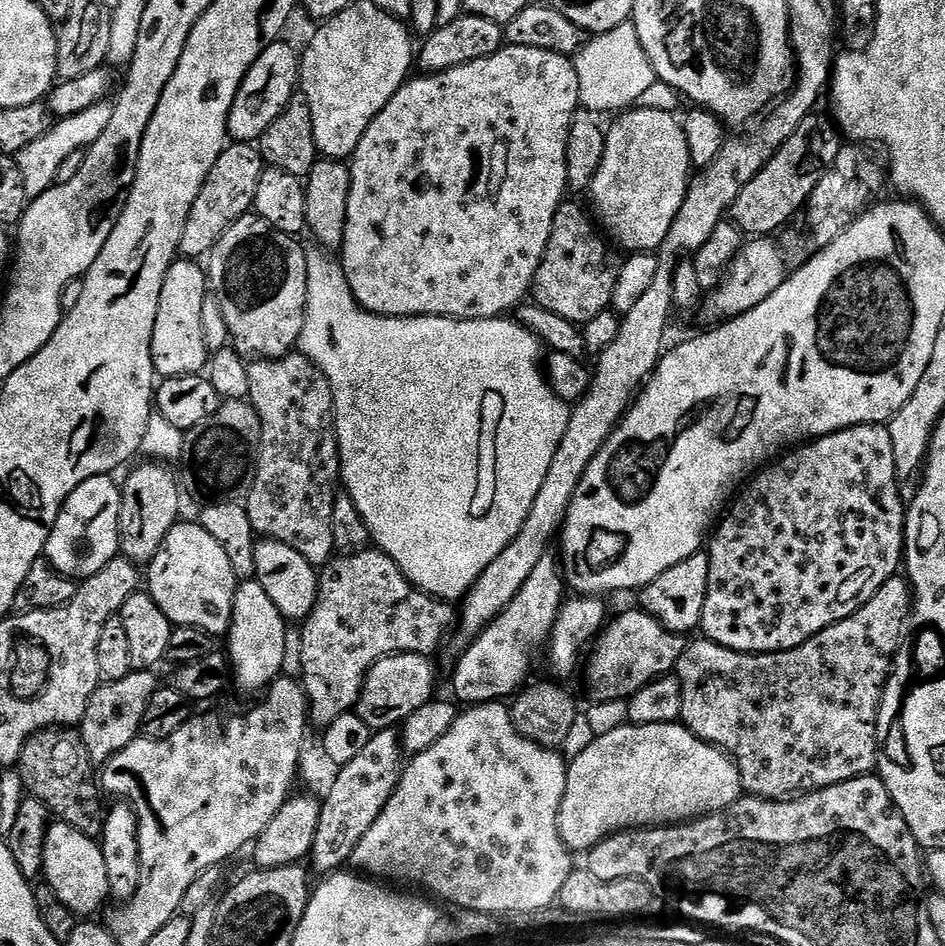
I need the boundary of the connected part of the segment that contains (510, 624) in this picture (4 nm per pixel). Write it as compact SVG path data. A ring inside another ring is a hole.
M545 554L538 558L538 566L534 566L530 578L522 582L522 590L518 590L514 602L510 602L504 613L461 651L465 652L452 672L451 695L461 705L475 706L500 702L505 699L503 696L511 697L519 693L529 679L527 676L532 668L532 659L539 652L541 655L552 635L552 627L565 599L566 585L559 559Z

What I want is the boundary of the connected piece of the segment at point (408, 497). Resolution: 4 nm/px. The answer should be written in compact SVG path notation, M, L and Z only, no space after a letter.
M313 247L307 249L308 293L298 352L310 358L310 362L314 362L314 366L318 366L318 370L322 370L330 382L343 491L354 498L354 506L358 506L368 527L371 543L394 561L412 587L425 592L427 596L435 596L437 600L463 601L482 570L486 570L486 566L490 566L490 562L494 562L494 558L498 558L498 554L502 554L502 550L514 542L518 530L522 530L522 522L526 522L526 514L530 514L530 506L534 506L534 497L546 478L546 470L550 470L550 462L554 462L558 442L562 442L562 434L566 434L569 405L556 397L548 385L542 371L540 340L515 319L451 320L449 316L379 316L367 312L354 298L339 259L323 247Z

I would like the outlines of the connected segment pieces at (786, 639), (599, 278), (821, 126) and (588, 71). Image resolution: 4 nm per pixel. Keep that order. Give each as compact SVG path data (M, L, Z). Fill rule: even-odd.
M859 424L829 436L822 436L819 440L811 441L781 455L775 462L757 471L747 487L735 497L736 505L734 500L727 509L728 517L724 521L723 519L719 521L720 529L718 524L706 544L710 578L706 590L706 606L702 606L699 627L703 639L712 640L715 644L721 644L735 652L785 652L802 646L802 642L814 638L822 630L853 616L863 604L874 598L874 594L878 594L878 590L887 580L901 571L904 559L906 500L900 497L900 487L902 484L896 476L894 445L890 440L890 430L883 424Z
M571 202L561 204L556 212L556 221L552 227L550 242L546 246L546 254L538 266L532 283L531 295L535 303L541 304L546 310L554 310L554 314L562 314L562 318L578 326L589 324L594 318L598 318L598 314L609 311L622 263L621 257L618 258L612 253L613 245L601 235L597 225L593 224L588 221L587 214L578 205Z
M809 113L762 171L741 185L730 209L731 221L741 233L754 238L773 235L805 207L822 174L833 165L842 147L842 136L835 123L827 115L820 115Z
M632 23L619 24L614 30L593 35L579 52L574 63L578 74L578 90L583 107L597 114L619 113L633 107L652 87L657 87L656 71L638 42L638 30Z

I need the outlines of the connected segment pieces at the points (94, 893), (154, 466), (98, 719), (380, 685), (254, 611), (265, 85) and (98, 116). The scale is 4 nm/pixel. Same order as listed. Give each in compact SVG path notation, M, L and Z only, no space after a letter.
M59 822L49 823L46 834L43 879L48 879L51 895L61 900L77 917L88 918L104 903L109 903L106 882L106 858L93 837L74 830L74 826Z
M160 462L140 464L125 480L120 490L120 513L118 530L120 531L120 552L123 559L137 566L147 566L158 554L166 534L181 519L180 496L182 488L178 476L171 472L171 467Z
M133 670L126 678L118 678L118 682L101 683L86 706L84 719L78 725L81 738L90 754L93 765L103 766L118 750L126 750L130 742L140 736L142 714L146 714L146 706L158 687L157 673L149 670L138 672Z
M399 652L396 656L382 658L364 679L360 700L354 709L356 715L373 730L403 725L404 720L418 710L418 706L426 706L426 702L433 699L436 672L432 669L432 662L429 657L413 652Z
M255 578L243 581L236 589L232 625L226 637L226 655L232 665L234 684L244 692L263 693L284 671L284 659L288 653L290 628L284 616L270 602L266 590Z
M285 42L271 44L265 52L261 52L254 66L246 74L238 94L234 98L234 106L228 119L228 135L236 142L256 142L260 136L282 114L282 110L293 103L298 92L300 78L300 56Z
M105 102L90 106L90 110L82 110L82 114L65 116L57 119L52 128L38 142L30 142L15 157L17 166L22 170L22 182L26 186L26 194L29 198L40 196L46 190L50 190L58 178L58 170L62 167L62 162L70 158L70 154L84 152L98 138L102 138L102 130L106 130L106 125L110 123L112 104Z

